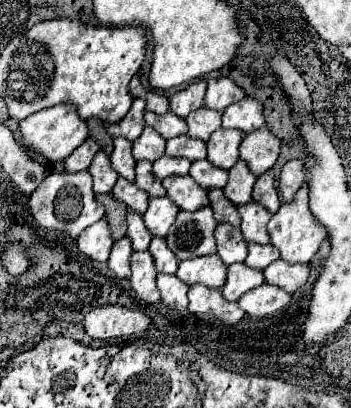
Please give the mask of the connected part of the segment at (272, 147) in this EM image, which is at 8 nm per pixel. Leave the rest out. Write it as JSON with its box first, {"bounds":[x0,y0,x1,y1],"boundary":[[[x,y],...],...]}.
{"bounds":[240,126,280,176],"boundary":[[[264,126],[252,134],[246,134],[240,144],[240,158],[248,164],[254,176],[268,172],[280,154],[280,140]]]}

